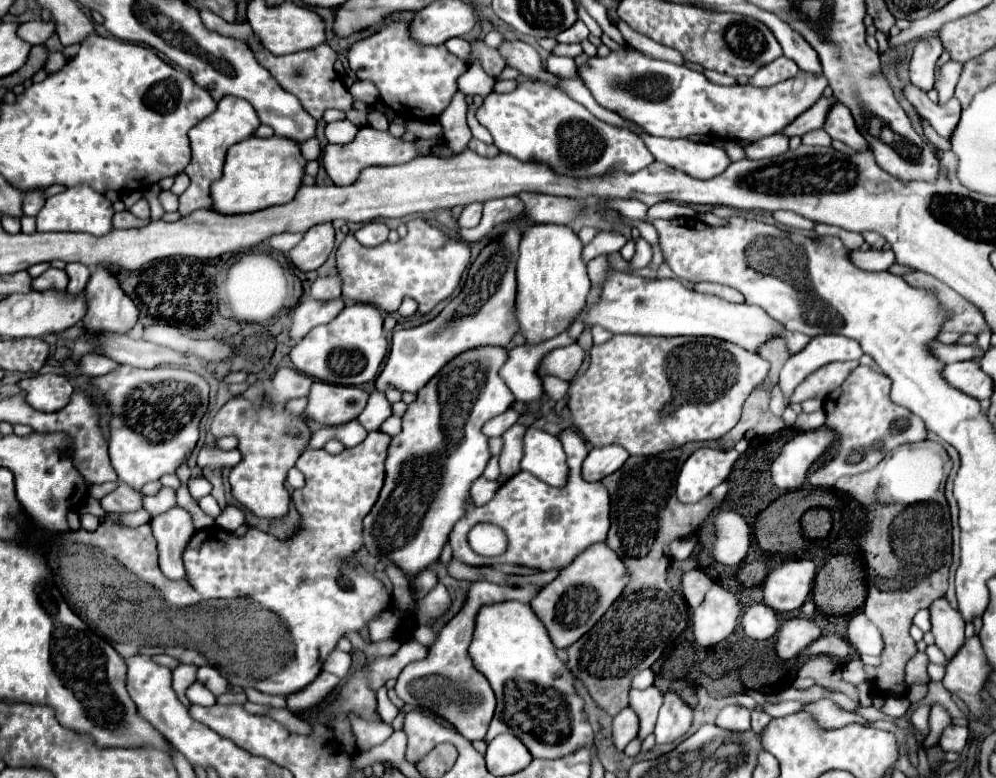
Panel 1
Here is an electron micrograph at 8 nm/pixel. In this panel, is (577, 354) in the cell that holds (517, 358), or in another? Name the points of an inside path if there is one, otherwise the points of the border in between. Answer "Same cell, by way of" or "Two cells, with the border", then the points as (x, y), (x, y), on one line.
Two cells, with the border (543, 380), (537, 374), (537, 368), (542, 357), (547, 355), (552, 349), (573, 345), (575, 342)

